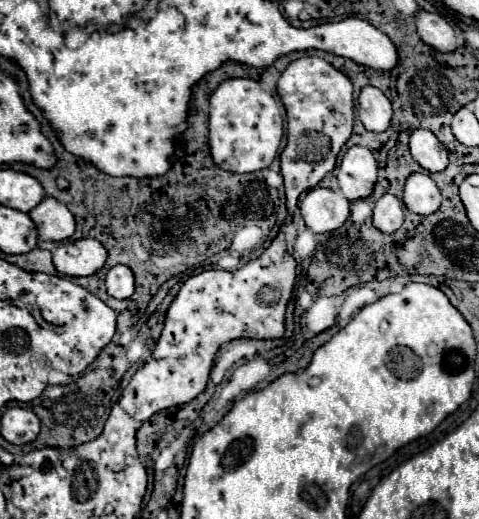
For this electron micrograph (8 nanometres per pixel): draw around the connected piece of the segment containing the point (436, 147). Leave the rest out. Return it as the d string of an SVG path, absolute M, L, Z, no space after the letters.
M416 129L410 137L410 153L418 165L430 173L440 173L448 167L448 151L432 131Z

